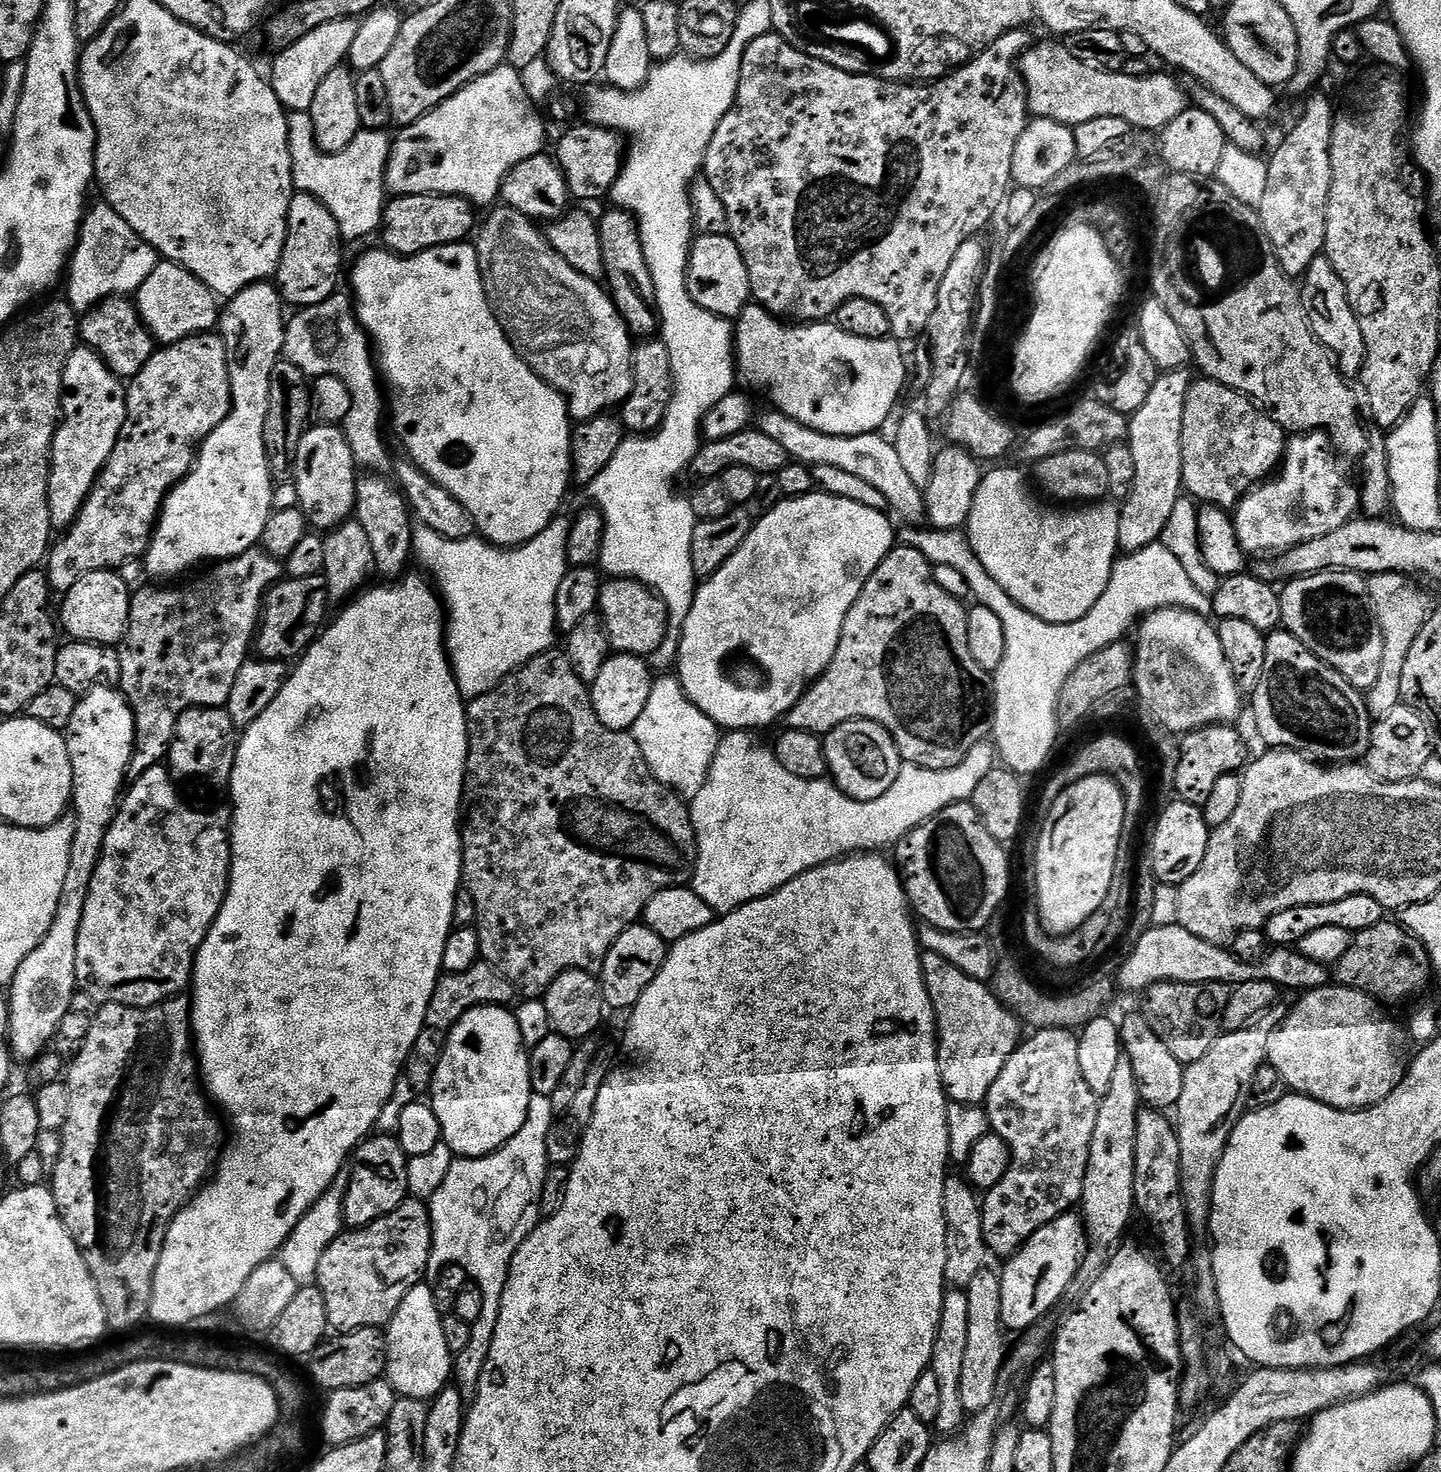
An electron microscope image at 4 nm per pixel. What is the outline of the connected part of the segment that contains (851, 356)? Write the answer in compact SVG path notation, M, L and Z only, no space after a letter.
M759 306L745 308L734 324L734 355L739 379L752 388L768 392L769 398L776 403L773 405L802 422L802 426L835 436L857 436L883 429L910 376L909 365L904 365L904 352L899 347L903 348L892 338L854 338L854 334L846 334L834 322L808 322L797 326L772 316Z

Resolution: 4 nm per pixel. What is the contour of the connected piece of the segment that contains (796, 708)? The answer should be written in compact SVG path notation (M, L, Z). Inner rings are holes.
M914 546L893 547L887 558L878 566L878 570L874 570L874 574L870 574L866 586L862 586L862 594L858 594L858 602L854 602L854 606L850 606L850 614L846 614L846 622L842 626L842 638L838 642L838 650L834 654L830 666L826 666L826 670L810 685L803 698L788 711L787 727L827 734L851 720L869 720L875 724L881 724L889 732L900 752L903 763L932 771L942 771L958 766L978 742L989 738L995 710L994 676L993 673L982 670L982 666L978 666L978 662L974 662L974 657L970 654L970 641L966 638L968 614L965 605L950 594L946 594L946 590L942 590L942 586L938 586L934 582L933 567L934 565Z

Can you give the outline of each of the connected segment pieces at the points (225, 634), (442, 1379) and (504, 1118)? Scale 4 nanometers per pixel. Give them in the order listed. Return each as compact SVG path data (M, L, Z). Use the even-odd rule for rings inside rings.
M260 546L229 560L219 561L213 568L216 568L213 572L198 577L185 588L164 586L161 592L156 588L140 588L132 592L128 629L118 648L118 688L127 698L136 723L136 745L127 774L129 781L146 774L146 770L157 767L167 757L176 723L183 712L191 708L222 708L227 705L234 678L238 678L238 670L242 670L253 651L264 611L264 598L282 579L281 561L274 559Z
M422 1282L412 1287L399 1303L398 1310L386 1326L387 1366L385 1375L399 1397L406 1396L415 1400L429 1401L449 1385L454 1374L454 1356L446 1344L446 1336L442 1331L443 1315L437 1310L431 1285Z
M483 1004L481 1008L472 1008L462 1014L444 1044L440 1059L436 1061L436 1073L430 1089L430 1103L434 1114L438 1114L442 1142L450 1148L453 1157L489 1156L510 1142L518 1130L522 1130L534 1095L528 1053L529 1049L522 1042L522 1034L518 1034L515 1015L507 1007Z

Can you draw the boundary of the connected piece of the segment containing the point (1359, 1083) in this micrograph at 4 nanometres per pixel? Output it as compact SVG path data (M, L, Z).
M1335 982L1329 983L1323 988L1314 988L1303 993L1304 996L1291 1009L1287 1009L1284 1021L1279 1024L1274 1030L1274 1034L1268 1039L1268 1058L1267 1063L1274 1066L1274 1070L1278 1070L1278 1074L1288 1085L1293 1093L1301 1096L1309 1096L1312 1100L1322 1102L1331 1108L1337 1108L1343 1112L1360 1112L1364 1108L1374 1106L1378 1102L1382 1102L1382 1098L1386 1098L1386 1094L1393 1092L1402 1082L1402 1078L1406 1075L1406 1057L1409 1055L1408 1044L1410 1045L1409 1037L1383 1012L1381 1001L1374 996L1367 996L1364 992L1359 992L1356 988L1346 988L1342 984Z

